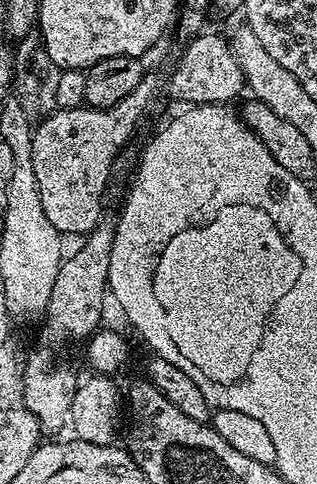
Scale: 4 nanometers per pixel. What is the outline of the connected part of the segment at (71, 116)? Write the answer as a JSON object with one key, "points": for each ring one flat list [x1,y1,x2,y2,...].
{"points":[[149,68,145,72,144,78,138,83,138,87,134,91,130,91,130,95,126,95,126,99,122,99,122,103,114,103,114,107,109,109,89,109,81,107,78,109,56,109,55,112,49,114,33,128,30,134,30,156,32,158,32,180,38,192,40,192,40,202,42,203,42,211,46,211,46,219,50,219,50,223,61,235,68,235,68,233,80,233,79,235,87,235,92,232,93,227,102,220,104,209,104,192,108,189,108,180,112,177,112,164,116,161,116,156,123,151,128,145,128,140,136,133,136,124,144,117,144,112,148,109,148,104,155,99,160,91,160,84,165,84,166,77,163,73,160,74,158,70]]}

